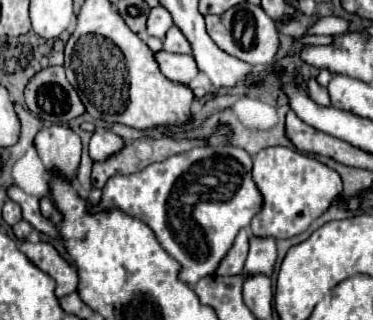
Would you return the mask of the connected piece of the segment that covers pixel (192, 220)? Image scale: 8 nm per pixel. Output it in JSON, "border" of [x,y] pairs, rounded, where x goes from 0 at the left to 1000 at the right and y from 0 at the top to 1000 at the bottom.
{"border":[[[601,447],[601,453],[547,453],[504,472],[504,484],[456,484],[440,503],[402,509],[370,541],[354,547],[311,547],[284,566],[273,584],[273,616],[257,641],[241,647],[241,666],[263,659],[300,659],[322,653],[327,666],[375,684],[391,697],[434,778],[477,816],[483,853],[477,872],[499,891],[525,891],[552,859],[568,859],[584,834],[584,822],[601,809],[606,784],[617,784],[633,734],[643,716],[665,709],[676,678],[702,653],[702,609],[670,547],[676,534],[676,491],[633,453]]]}

